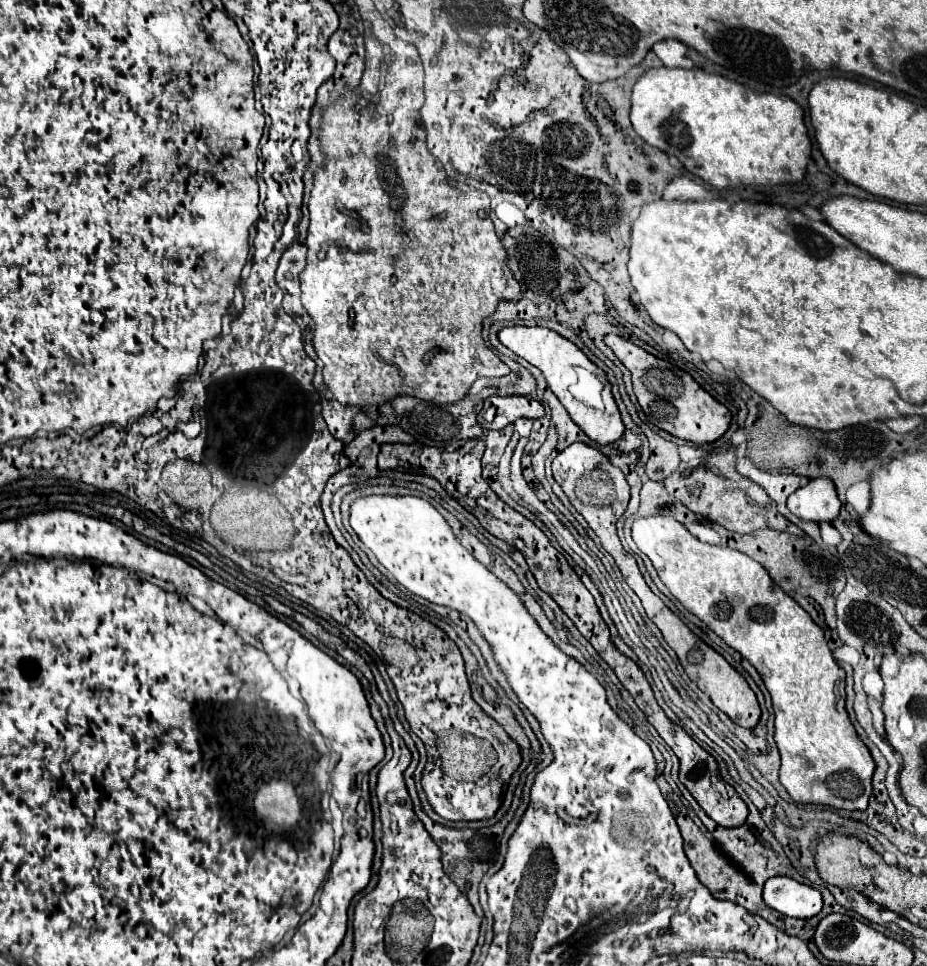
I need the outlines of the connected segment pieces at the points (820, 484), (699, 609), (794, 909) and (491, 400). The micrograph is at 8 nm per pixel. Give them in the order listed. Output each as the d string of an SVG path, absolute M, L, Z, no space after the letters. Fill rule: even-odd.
M811 479L805 487L799 487L787 501L787 509L799 519L813 523L831 523L839 517L841 501L835 493L831 479Z
M645 517L633 523L633 541L645 553L659 573L671 595L711 631L715 631L729 647L739 651L761 675L773 699L775 711L775 743L781 755L779 781L795 803L829 805L835 809L863 811L871 797L871 777L875 763L869 749L857 737L845 711L845 671L835 663L823 631L813 623L803 607L799 607L785 591L781 591L769 573L749 555L723 547L707 545L695 539L673 517Z
M771 877L763 889L763 901L781 915L809 919L821 911L821 893L791 877Z
M493 395L485 399L485 407L497 407L497 415L495 415L495 425L509 425L519 417L529 417L529 419L539 419L545 411L541 407L539 401L531 399L531 397L517 397L517 395Z

